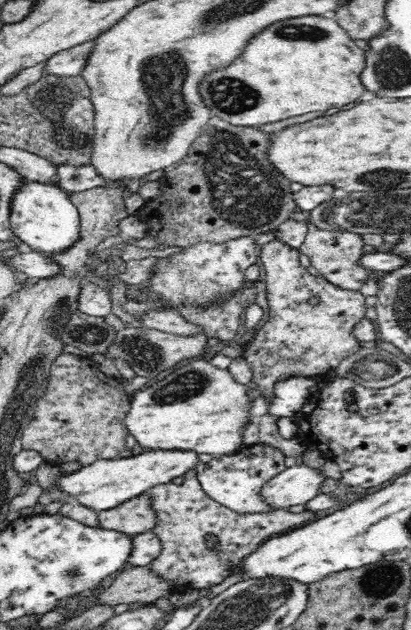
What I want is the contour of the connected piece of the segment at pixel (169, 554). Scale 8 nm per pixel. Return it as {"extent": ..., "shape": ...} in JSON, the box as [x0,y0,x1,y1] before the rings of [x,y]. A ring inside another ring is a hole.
{"extent":[142,468,336,596],"shape":[[[195,468],[187,472],[183,483],[179,485],[172,482],[159,484],[147,492],[144,492],[142,495],[148,495],[150,507],[152,507],[154,513],[156,513],[156,524],[154,524],[148,532],[152,532],[159,538],[162,548],[161,554],[148,565],[148,568],[160,579],[172,583],[170,596],[174,596],[174,594],[184,594],[184,592],[196,589],[208,589],[211,586],[220,584],[222,580],[231,576],[231,572],[229,572],[231,570],[231,565],[234,567],[239,561],[242,561],[245,556],[255,552],[264,542],[268,541],[269,538],[284,534],[295,527],[311,523],[336,510],[336,507],[332,507],[326,511],[316,511],[315,513],[312,513],[312,511],[303,511],[297,514],[288,510],[271,510],[270,512],[234,512],[229,508],[223,507],[222,504],[212,500],[204,493],[204,490],[200,487],[200,481],[196,479]],[[206,535],[218,537],[221,548],[221,552],[218,555],[216,555],[216,553],[210,553],[207,546],[205,546],[204,540]]]}

